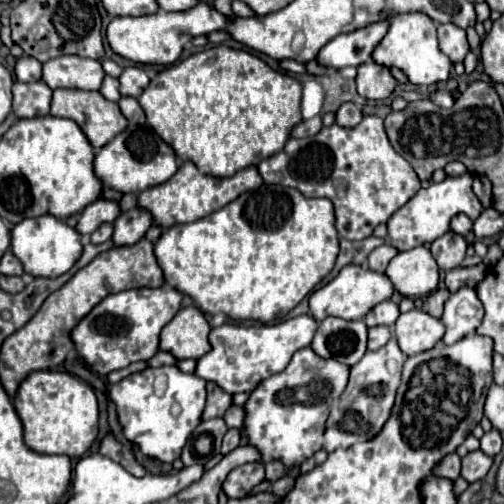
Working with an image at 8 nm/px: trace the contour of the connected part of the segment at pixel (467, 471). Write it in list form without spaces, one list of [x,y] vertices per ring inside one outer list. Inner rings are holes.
[[[480,450],[476,452],[468,452],[462,458],[462,468],[460,468],[460,476],[468,482],[476,482],[478,478],[484,478],[486,472],[492,466],[492,458],[486,458],[486,454],[482,454]]]

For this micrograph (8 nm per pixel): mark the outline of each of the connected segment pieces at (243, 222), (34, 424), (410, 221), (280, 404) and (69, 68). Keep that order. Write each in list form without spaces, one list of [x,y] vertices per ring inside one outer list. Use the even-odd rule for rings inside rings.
[[[262,184],[258,190],[240,194],[234,202],[226,204],[222,210],[212,212],[206,218],[200,218],[196,222],[190,224],[176,224],[168,230],[162,232],[162,236],[154,242],[154,256],[158,260],[158,266],[164,272],[164,282],[168,286],[172,286],[174,290],[178,290],[180,294],[190,296],[196,306],[204,312],[204,314],[226,314],[232,320],[258,320],[258,322],[276,322],[282,320],[304,296],[308,296],[324,276],[328,276],[328,272],[334,268],[336,256],[338,256],[338,232],[334,226],[334,206],[328,198],[304,198],[302,194],[298,194],[298,190],[294,188],[284,188],[284,186],[270,186],[270,184]]]
[[[30,372],[14,394],[14,408],[24,424],[24,442],[40,454],[84,456],[98,436],[98,400],[86,382],[68,372]]]
[[[464,174],[458,178],[446,178],[438,184],[432,182],[428,188],[420,188],[420,192],[414,198],[410,198],[400,210],[396,210],[386,222],[390,246],[394,246],[398,252],[404,252],[404,250],[434,242],[444,232],[450,230],[450,220],[462,212],[472,220],[476,220],[482,212],[482,206],[476,194],[472,192],[472,176]]]
[[[308,346],[308,348],[298,350],[292,356],[292,360],[284,368],[284,372],[262,380],[256,386],[256,390],[250,392],[246,404],[242,406],[244,408],[244,424],[240,428],[240,434],[248,438],[248,444],[258,448],[262,464],[280,460],[288,470],[298,468],[304,460],[308,460],[312,454],[316,454],[318,450],[324,448],[324,422],[326,422],[332,402],[344,392],[344,388],[348,384],[348,374],[350,374],[350,366],[346,366],[342,362],[334,362],[332,358],[330,360],[320,358]]]
[[[58,56],[42,64],[42,82],[46,82],[52,90],[56,88],[98,90],[104,76],[106,74],[98,60],[82,56]]]

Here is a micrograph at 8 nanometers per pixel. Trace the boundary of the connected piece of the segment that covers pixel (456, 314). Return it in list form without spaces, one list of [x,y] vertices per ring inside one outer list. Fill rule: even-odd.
[[[468,286],[460,288],[458,292],[450,294],[450,298],[444,304],[444,314],[440,316],[440,322],[444,324],[446,332],[442,336],[442,342],[454,344],[466,334],[476,332],[482,318],[484,318],[484,308],[474,288]]]

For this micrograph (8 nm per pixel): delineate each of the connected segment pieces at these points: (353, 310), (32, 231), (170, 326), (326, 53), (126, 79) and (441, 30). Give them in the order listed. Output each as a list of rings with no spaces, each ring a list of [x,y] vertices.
[[[344,266],[336,278],[332,278],[322,288],[314,290],[310,294],[310,314],[316,322],[322,322],[326,316],[338,316],[342,320],[360,320],[364,318],[376,304],[390,300],[394,292],[392,282],[386,278],[386,274],[372,272],[362,266]]]
[[[42,216],[42,218],[24,218],[22,222],[10,228],[10,250],[22,262],[24,272],[32,276],[56,278],[70,270],[82,254],[82,236],[70,228],[64,220]]]
[[[196,306],[180,308],[178,314],[160,332],[160,350],[170,352],[176,360],[200,358],[210,352],[210,326]]]
[[[378,22],[378,26],[366,26],[350,34],[340,34],[318,52],[316,60],[318,64],[334,70],[346,66],[360,66],[370,60],[372,50],[386,36],[386,32],[388,32],[388,22]]]
[[[130,66],[130,68],[124,68],[118,82],[120,82],[120,94],[122,96],[138,98],[142,94],[142,90],[148,86],[148,76],[142,68]]]
[[[452,22],[438,24],[438,40],[440,40],[440,50],[452,62],[462,62],[470,50],[468,40],[466,40],[466,32]]]

